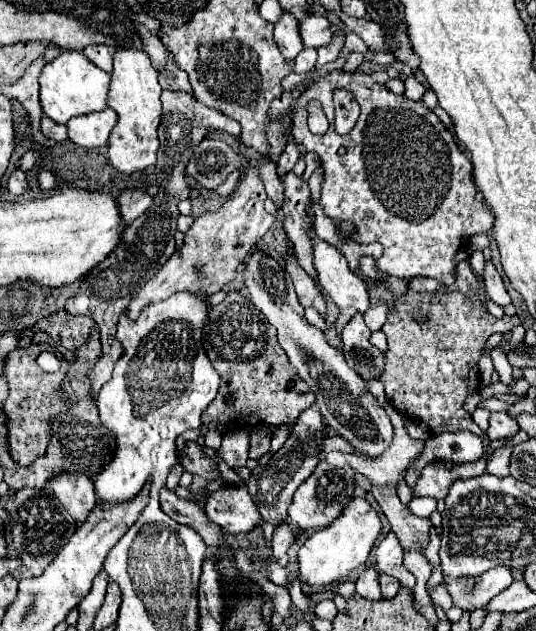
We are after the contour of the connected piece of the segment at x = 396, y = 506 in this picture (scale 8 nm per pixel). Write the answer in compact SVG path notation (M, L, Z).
M372 485L372 495L378 501L386 519L390 521L390 527L400 539L400 545L404 547L404 551L414 549L414 547L422 551L428 545L430 519L416 517L406 505L402 505L394 487Z

